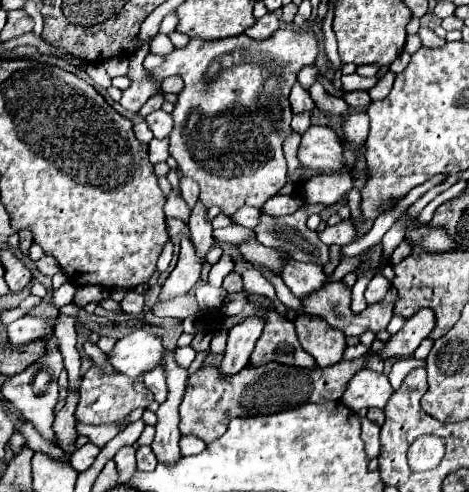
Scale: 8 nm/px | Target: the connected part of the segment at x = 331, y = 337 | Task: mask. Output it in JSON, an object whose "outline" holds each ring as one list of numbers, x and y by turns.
{"outline":[[299,314,293,320,301,346,315,358,317,366,333,366,341,360,345,350,345,334,331,328,319,316]]}

